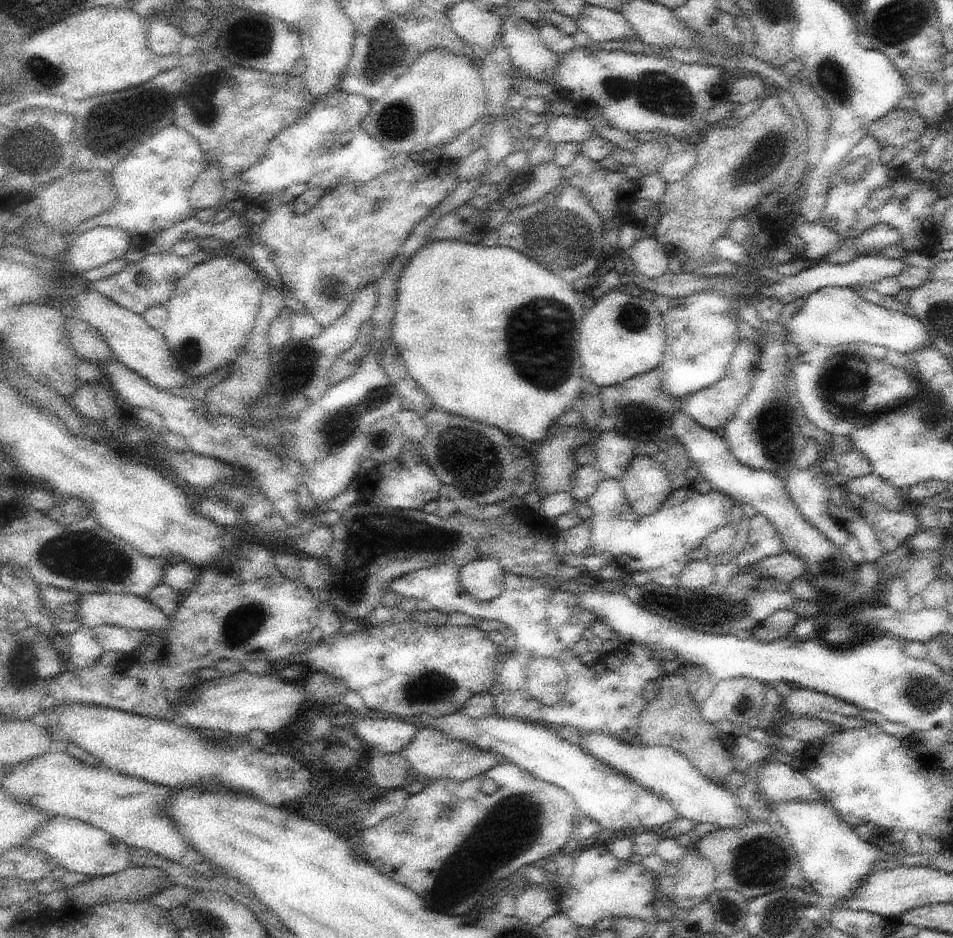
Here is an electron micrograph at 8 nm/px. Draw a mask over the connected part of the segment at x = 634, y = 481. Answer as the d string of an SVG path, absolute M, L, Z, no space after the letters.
M634 456L621 484L626 503L641 516L655 514L674 489L662 462L650 456Z

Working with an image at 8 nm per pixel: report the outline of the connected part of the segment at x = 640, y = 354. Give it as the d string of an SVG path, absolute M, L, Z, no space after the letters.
M612 290L595 302L580 325L577 352L584 375L600 388L651 372L662 363L665 318L651 300Z

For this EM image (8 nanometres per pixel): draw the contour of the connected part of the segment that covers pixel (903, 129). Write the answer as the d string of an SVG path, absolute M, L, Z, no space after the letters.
M894 108L888 114L872 123L869 135L873 136L882 146L903 147L908 142L919 141L926 130L924 118L912 110Z

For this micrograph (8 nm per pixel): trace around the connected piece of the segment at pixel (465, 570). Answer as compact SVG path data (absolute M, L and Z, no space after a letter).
M478 560L460 569L460 582L476 599L492 601L505 590L506 574L497 561Z

